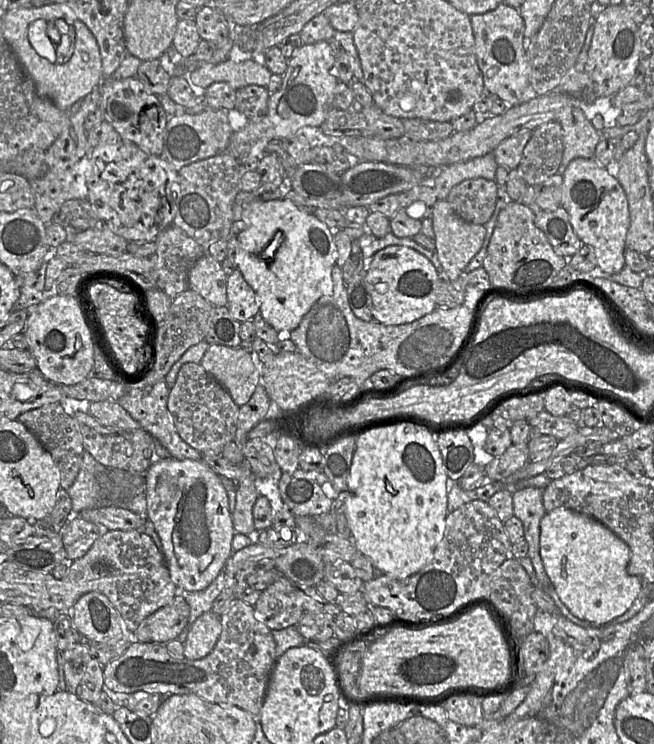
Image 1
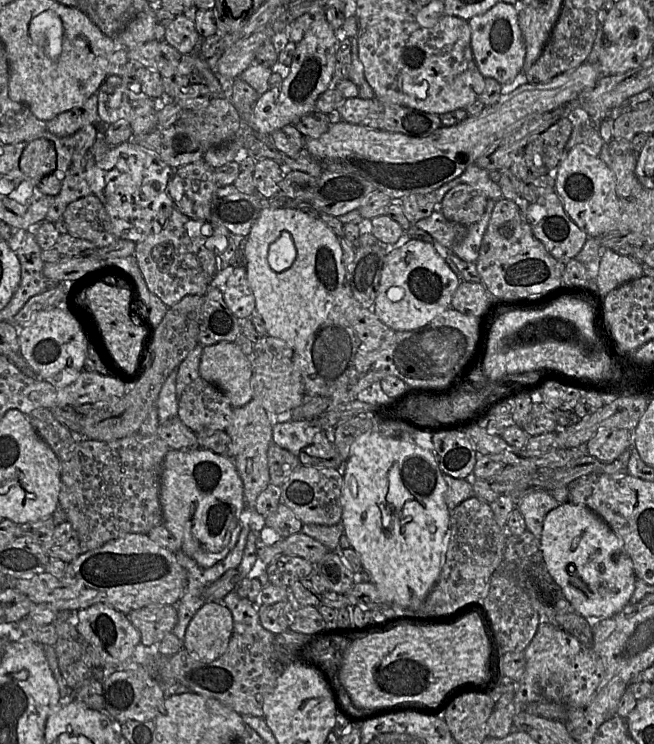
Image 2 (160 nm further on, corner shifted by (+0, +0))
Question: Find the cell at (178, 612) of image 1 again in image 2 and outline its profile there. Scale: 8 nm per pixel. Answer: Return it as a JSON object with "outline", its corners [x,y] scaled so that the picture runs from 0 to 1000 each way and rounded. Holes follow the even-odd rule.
{"outline":[[[229,813],[199,823],[194,831],[214,849],[216,866],[237,871],[271,839],[271,816]]]}

